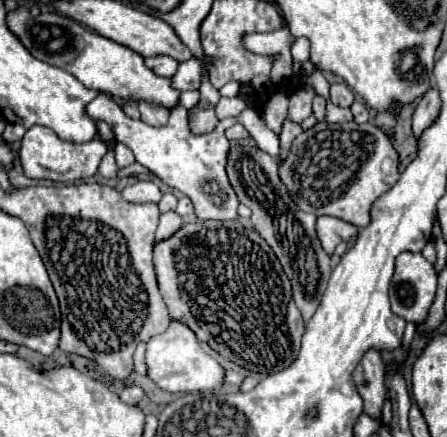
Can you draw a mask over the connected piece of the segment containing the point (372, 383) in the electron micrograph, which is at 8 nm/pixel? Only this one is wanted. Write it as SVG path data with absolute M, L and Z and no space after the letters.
M376 350L366 352L352 376L358 394L364 400L364 414L368 414L370 418L380 418L386 400L386 386L384 386L386 370L380 354Z

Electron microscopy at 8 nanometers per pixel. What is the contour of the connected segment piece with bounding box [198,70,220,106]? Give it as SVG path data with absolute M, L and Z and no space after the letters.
M206 70L202 72L202 84L200 84L198 92L200 92L200 102L208 102L208 104L216 106L220 94L218 94L218 90L210 84L210 80L208 80L208 72L206 72Z

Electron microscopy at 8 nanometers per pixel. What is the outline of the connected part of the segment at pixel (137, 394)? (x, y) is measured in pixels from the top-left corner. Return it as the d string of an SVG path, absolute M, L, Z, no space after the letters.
M126 386L122 390L122 394L120 394L120 400L134 406L134 404L138 404L142 400L142 396L144 396L144 390L142 388L138 388L138 386Z

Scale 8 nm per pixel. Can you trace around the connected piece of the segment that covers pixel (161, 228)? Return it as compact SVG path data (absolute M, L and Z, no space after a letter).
M166 212L160 216L160 224L156 230L156 242L168 240L170 236L174 236L174 232L178 232L178 228L182 226L182 218L176 212Z

